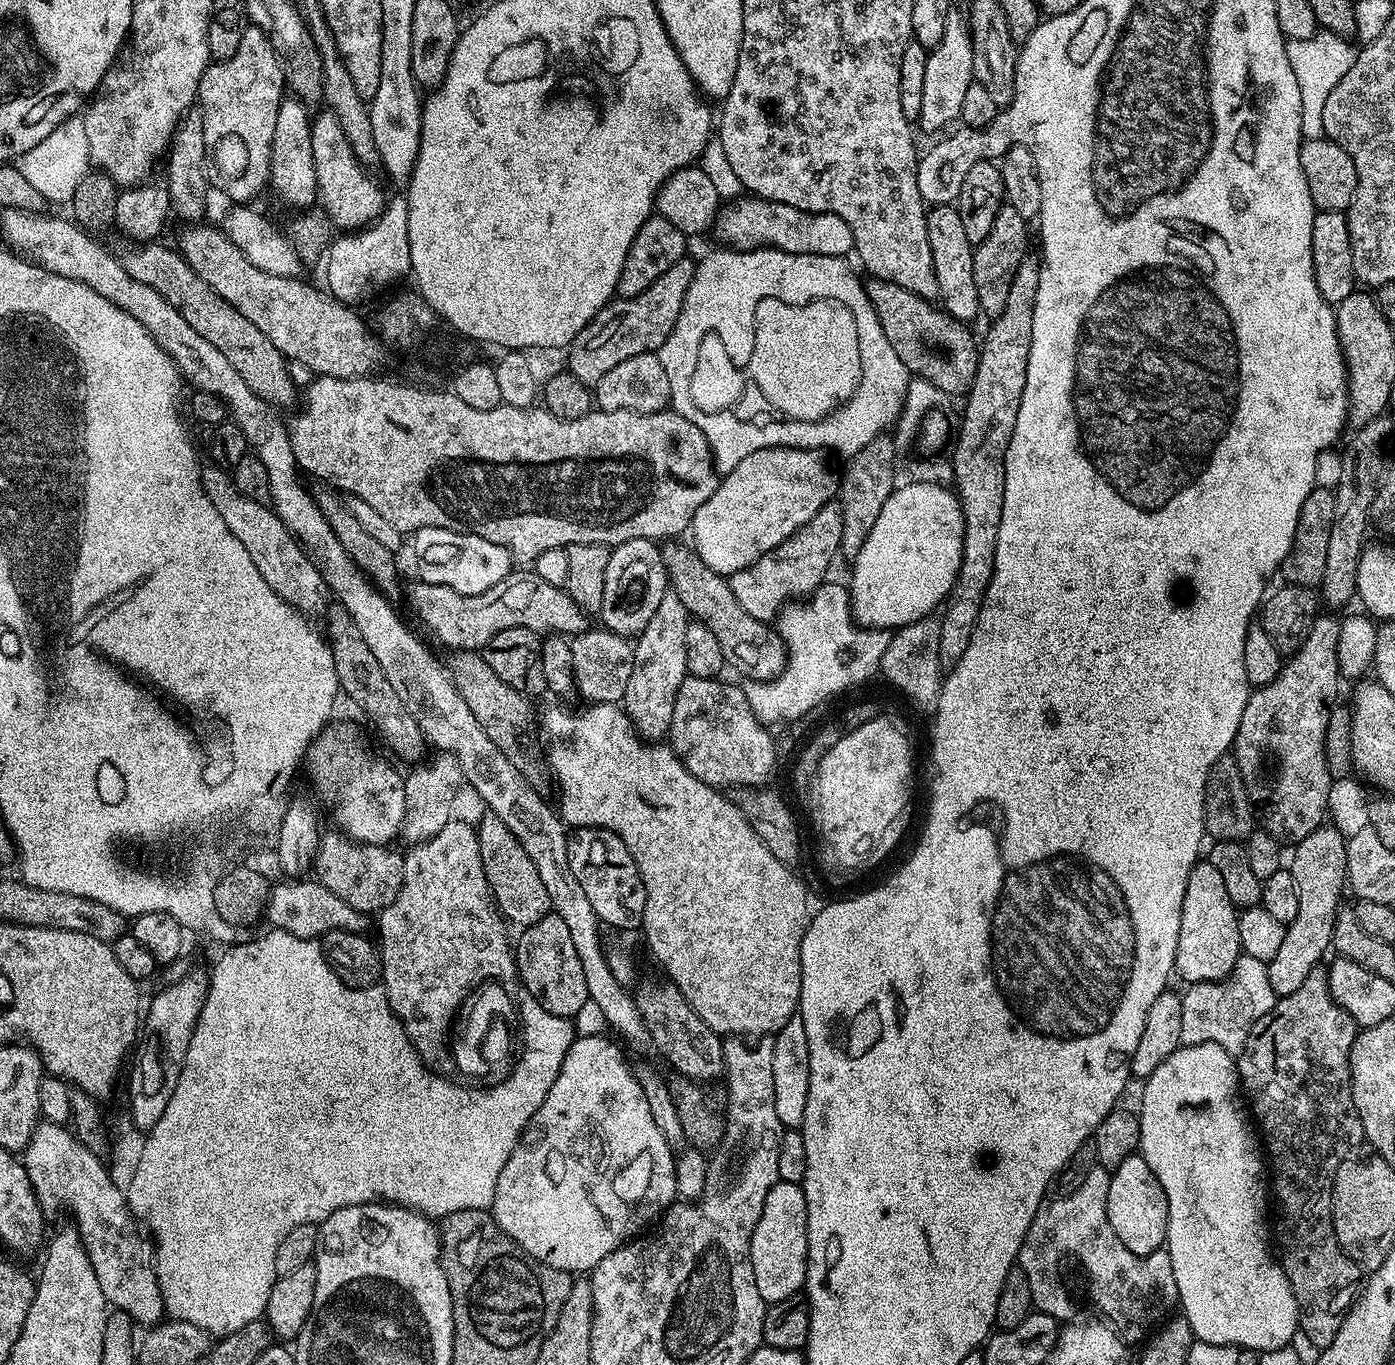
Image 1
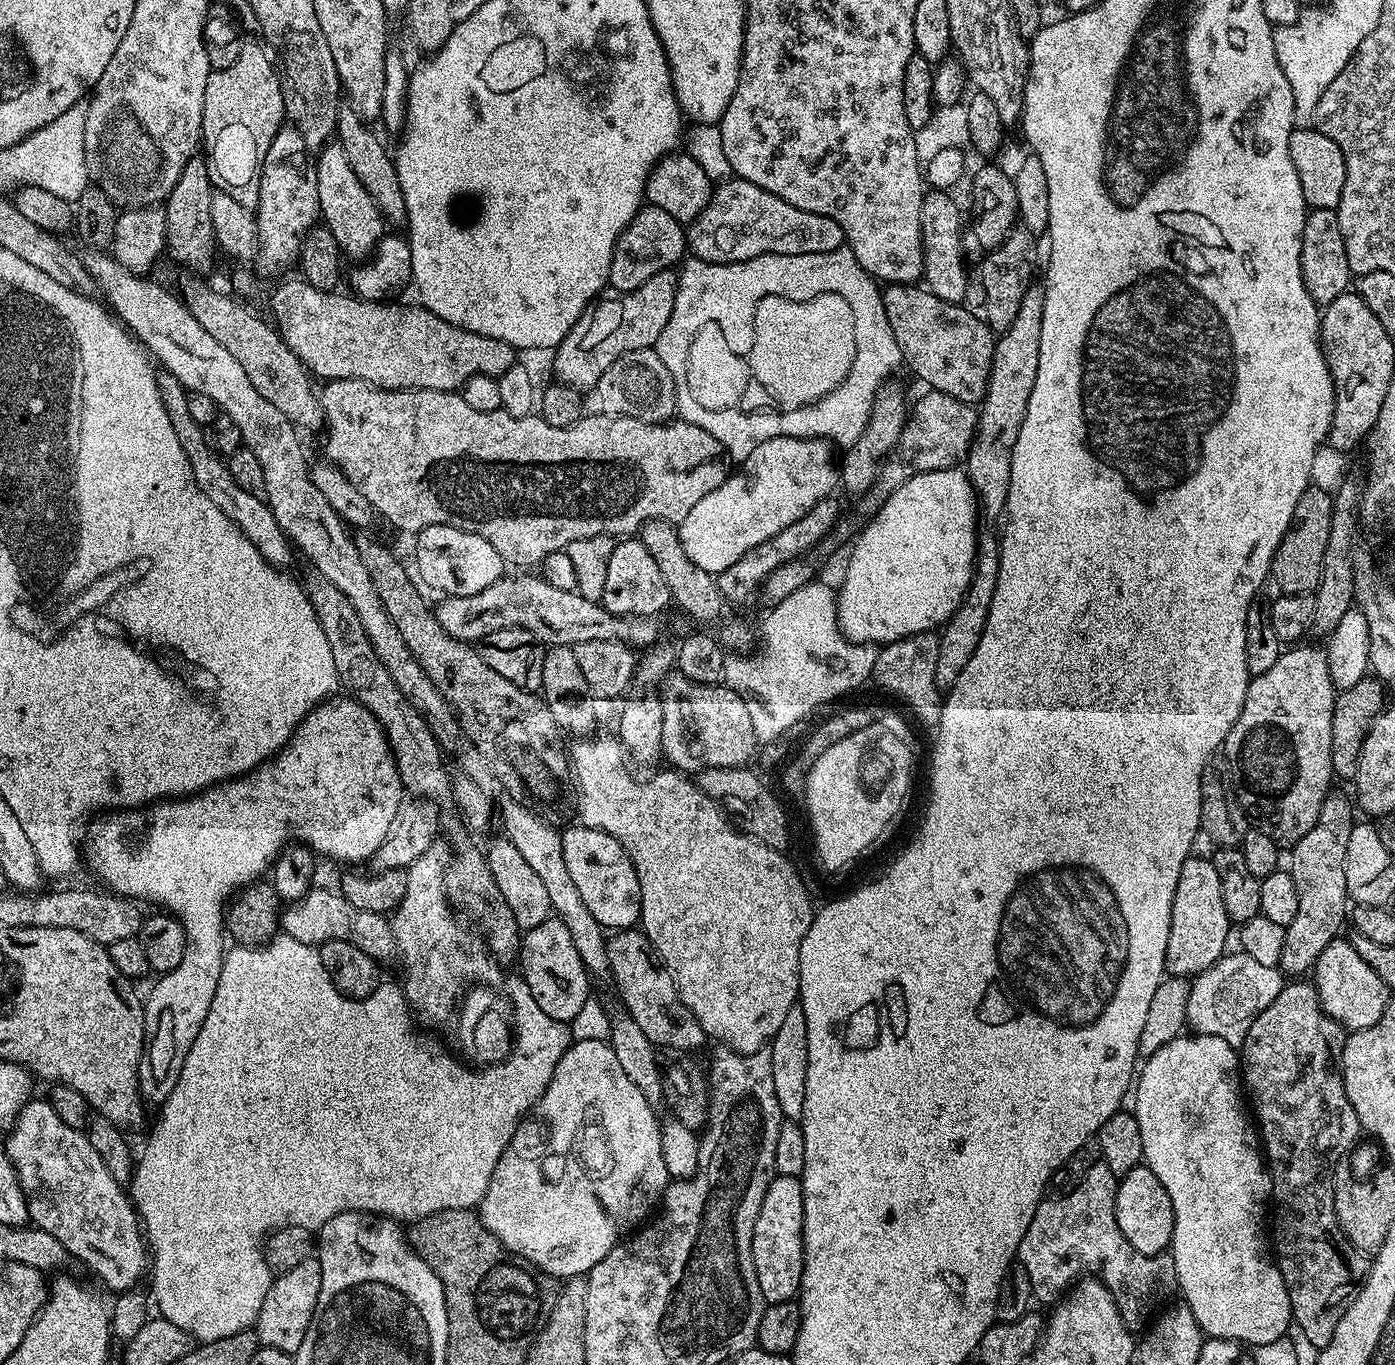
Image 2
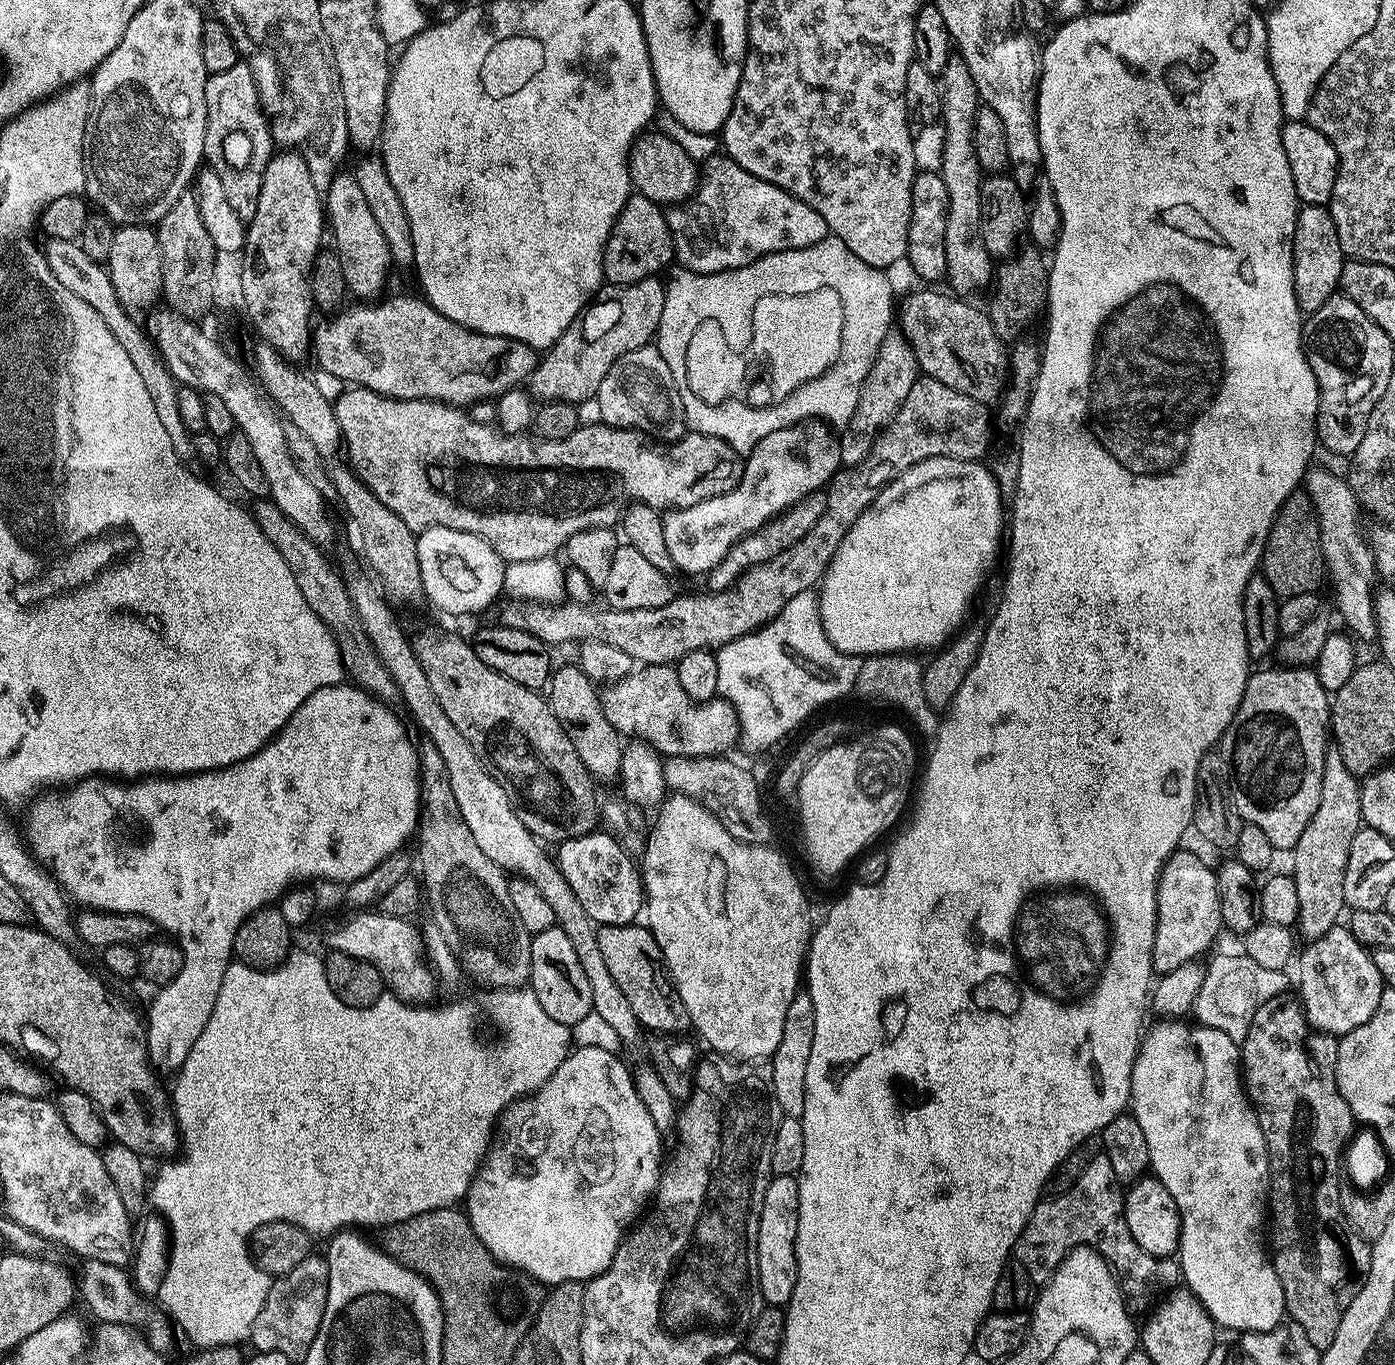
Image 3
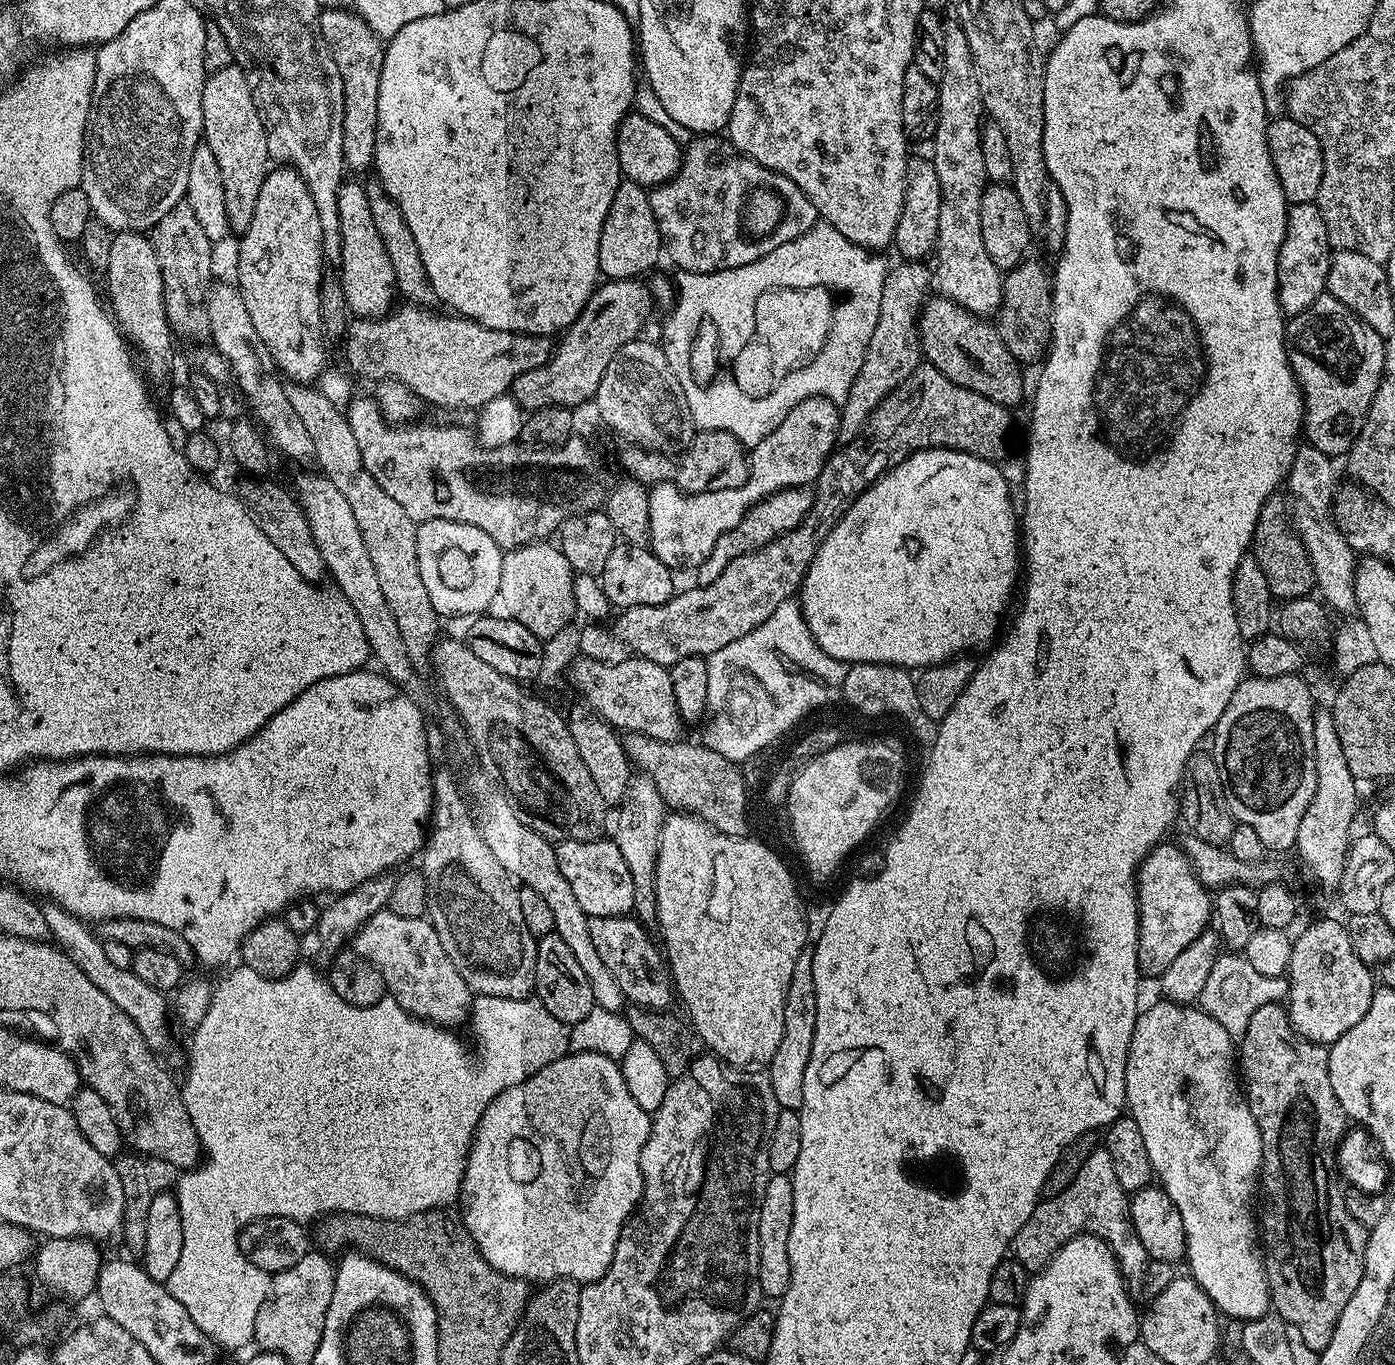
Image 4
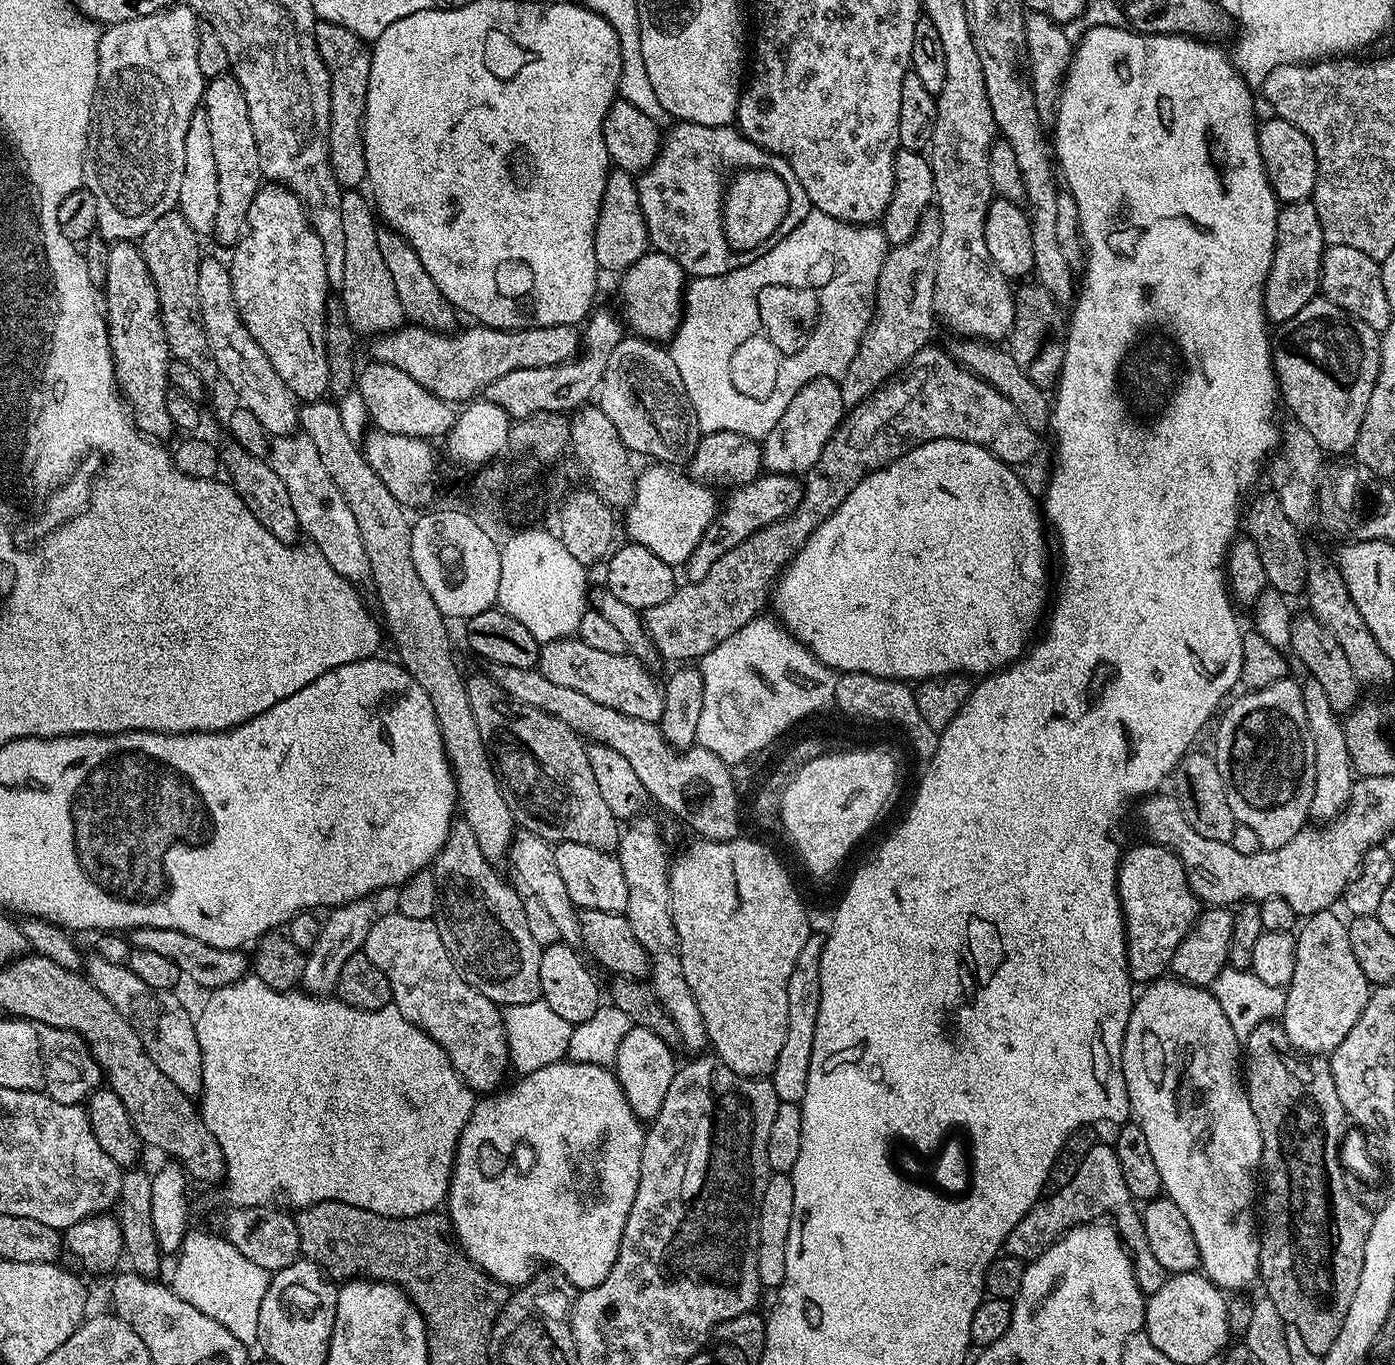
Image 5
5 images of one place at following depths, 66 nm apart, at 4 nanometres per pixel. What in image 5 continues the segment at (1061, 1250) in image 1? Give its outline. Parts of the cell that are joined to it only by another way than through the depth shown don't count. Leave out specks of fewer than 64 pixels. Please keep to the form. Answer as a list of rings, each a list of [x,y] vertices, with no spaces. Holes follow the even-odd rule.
[[[1098,1142],[1085,1156],[1080,1159],[1078,1174],[1062,1190],[1045,1195],[1037,1200],[1030,1209],[1010,1230],[1003,1251],[1019,1260],[1031,1262],[1036,1260],[1050,1245],[1055,1244],[1060,1237],[1070,1229],[1082,1224],[1091,1224],[1101,1218],[1110,1218],[1120,1238],[1132,1257],[1134,1274],[1138,1286],[1145,1297],[1150,1297],[1168,1281],[1170,1273],[1154,1258],[1154,1250],[1150,1250],[1150,1242],[1146,1242],[1144,1217],[1137,1201],[1133,1200],[1130,1190],[1126,1190],[1126,1181],[1122,1178],[1122,1166],[1118,1162],[1118,1154],[1111,1143]],[[1112,1216],[1112,1217],[1108,1217]]]

